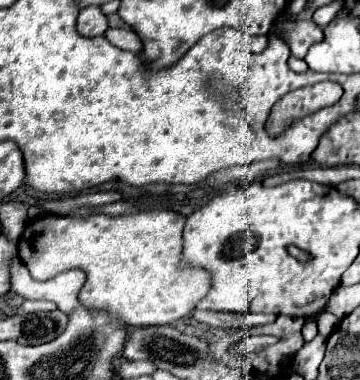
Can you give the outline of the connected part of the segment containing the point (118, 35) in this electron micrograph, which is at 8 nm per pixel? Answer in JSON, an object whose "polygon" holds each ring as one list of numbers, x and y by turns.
{"polygon":[[107,29,105,37,119,49,125,49,125,51,135,51,135,53,141,53,143,45,141,45,141,39,137,37,137,33,133,29]]}

